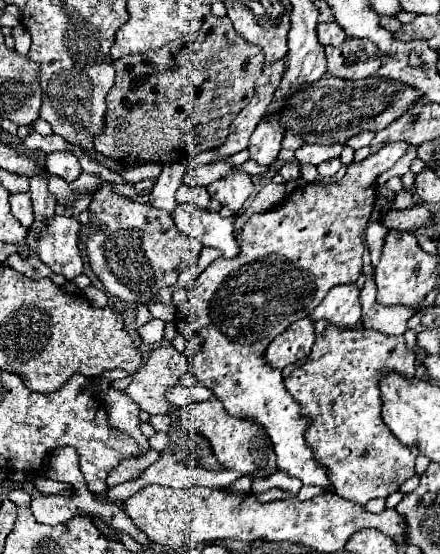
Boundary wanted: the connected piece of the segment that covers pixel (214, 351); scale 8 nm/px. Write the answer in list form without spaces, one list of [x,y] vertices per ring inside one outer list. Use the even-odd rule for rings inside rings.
[[[402,141],[386,143],[378,153],[372,153],[368,159],[352,163],[338,183],[310,181],[304,187],[298,187],[290,195],[286,195],[286,199],[280,201],[276,207],[264,213],[254,213],[244,223],[238,235],[240,255],[236,255],[234,259],[212,261],[206,271],[192,285],[188,285],[188,301],[184,301],[182,307],[176,309],[176,329],[186,337],[184,357],[194,367],[198,381],[216,393],[216,397],[224,403],[224,409],[230,415],[260,425],[274,445],[278,469],[288,473],[290,477],[298,477],[304,485],[318,485],[322,489],[332,487],[328,467],[314,459],[312,449],[306,443],[304,433],[312,425],[312,419],[302,415],[300,403],[290,397],[288,391],[282,387],[280,371],[264,365],[262,353],[268,343],[288,325],[308,317],[334,285],[356,283],[364,253],[362,233],[372,217],[376,201],[376,181],[406,153],[408,147],[410,145]],[[262,293],[268,293],[270,299],[266,299],[266,305],[254,305],[254,297]]]

